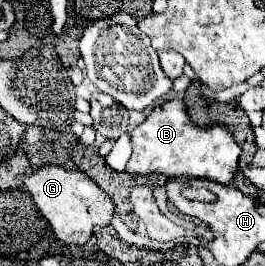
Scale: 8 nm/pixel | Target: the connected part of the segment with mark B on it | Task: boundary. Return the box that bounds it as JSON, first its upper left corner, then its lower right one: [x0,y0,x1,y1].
[126,98,240,184]

